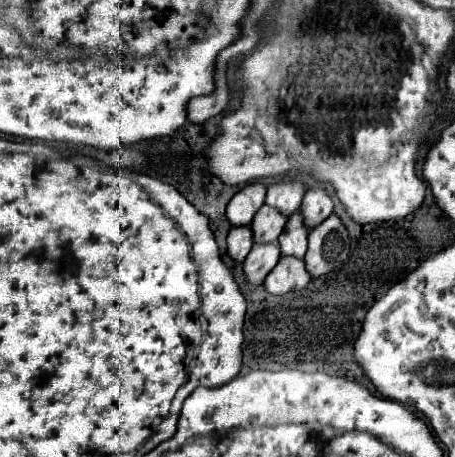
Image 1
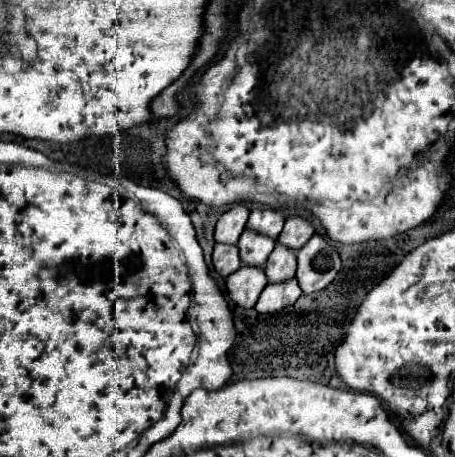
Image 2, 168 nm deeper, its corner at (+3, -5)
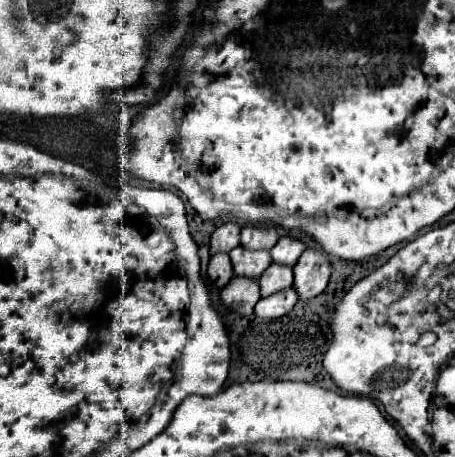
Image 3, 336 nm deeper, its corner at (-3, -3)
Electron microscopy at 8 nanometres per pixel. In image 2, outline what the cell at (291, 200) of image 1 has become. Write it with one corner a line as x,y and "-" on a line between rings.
252,209
248,227
254,231
260,231
272,239
278,239
282,227
284,227
286,217
274,209

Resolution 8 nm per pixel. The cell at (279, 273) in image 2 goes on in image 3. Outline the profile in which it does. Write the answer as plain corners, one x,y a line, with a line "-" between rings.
272,263
262,273
262,277
258,281
260,295
262,297
270,297
272,293
278,293
278,291
284,291
284,289
292,287
292,279
294,279
294,275
292,275
290,267
286,267
286,265
274,265

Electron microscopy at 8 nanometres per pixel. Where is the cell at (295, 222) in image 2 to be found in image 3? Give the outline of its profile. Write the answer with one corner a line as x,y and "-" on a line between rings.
288,235
280,237
278,243
272,247
270,251
270,257
272,257
272,263
278,263
278,265
288,265
288,267
294,267
294,263
298,261
298,257
302,255
304,251
304,243
298,241
298,239
292,239

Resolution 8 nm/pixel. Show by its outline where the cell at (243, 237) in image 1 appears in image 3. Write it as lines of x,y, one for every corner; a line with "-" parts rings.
224,253
214,255
214,257
210,259
210,263
208,263
208,279
210,279
218,289
222,289
232,277
234,277
234,273
232,273
230,257
224,255

